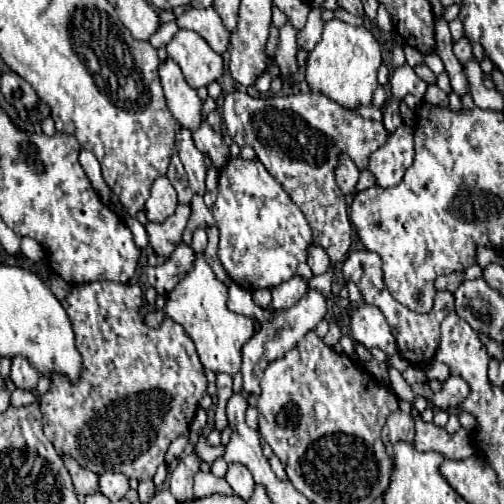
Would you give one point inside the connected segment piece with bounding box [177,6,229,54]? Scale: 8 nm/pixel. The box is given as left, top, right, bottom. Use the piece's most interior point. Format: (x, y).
(206, 22)

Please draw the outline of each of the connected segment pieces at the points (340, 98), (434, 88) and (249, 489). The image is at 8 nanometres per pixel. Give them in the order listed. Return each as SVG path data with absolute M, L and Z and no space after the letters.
M329 20L323 28L321 42L313 48L307 60L307 84L313 92L325 94L347 110L369 106L377 84L377 70L381 66L381 46L367 28L355 28L343 20Z
M431 84L431 86L427 88L425 100L427 100L427 102L431 102L431 104L449 104L447 94L445 94L443 90L439 90L439 86L437 86L437 84Z
M231 464L225 480L227 480L229 486L235 490L235 494L241 496L243 500L249 500L249 498L253 496L253 490L255 490L253 476L251 476L251 472L247 472L247 468L243 468L241 464Z

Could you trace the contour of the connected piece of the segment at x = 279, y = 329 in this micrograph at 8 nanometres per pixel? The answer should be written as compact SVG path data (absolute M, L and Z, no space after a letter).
M235 282L229 286L229 304L227 304L231 310L235 312L241 312L249 318L253 318L257 324L259 324L259 330L251 336L251 340L247 340L243 344L243 350L241 350L241 356L243 356L243 364L241 364L241 376L243 376L243 390L249 392L249 394L255 394L259 396L259 382L263 378L263 370L267 368L269 362L273 360L279 360L283 358L291 348L295 348L299 344L299 340L311 332L317 322L321 318L325 318L327 314L327 304L325 304L325 296L317 290L309 290L303 300L299 300L295 306L287 308L287 310L269 310L269 308L261 308L257 306L249 292L241 286L237 286Z

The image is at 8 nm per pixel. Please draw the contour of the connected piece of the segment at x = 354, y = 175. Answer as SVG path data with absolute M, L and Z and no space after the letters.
M339 160L337 168L337 184L343 194L355 194L355 186L359 182L359 170L353 160Z

